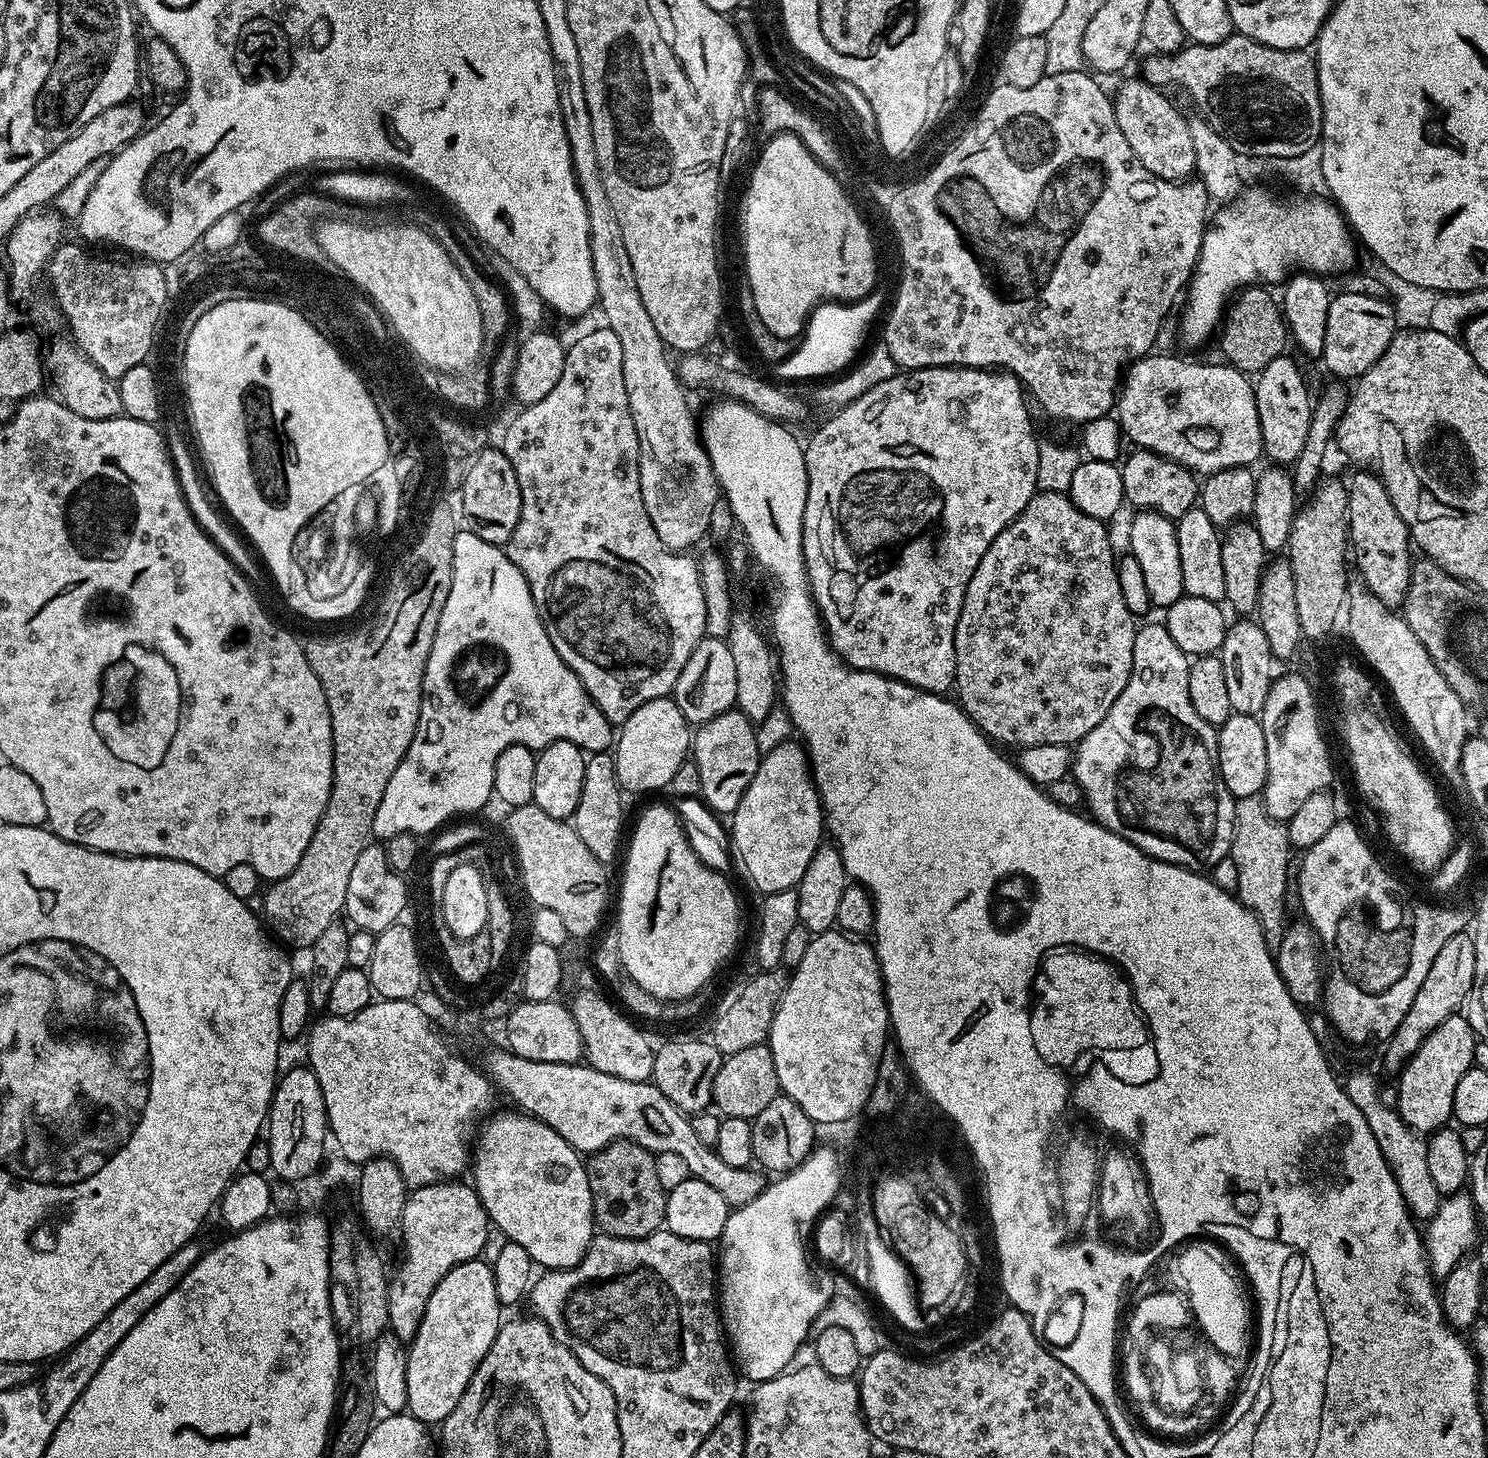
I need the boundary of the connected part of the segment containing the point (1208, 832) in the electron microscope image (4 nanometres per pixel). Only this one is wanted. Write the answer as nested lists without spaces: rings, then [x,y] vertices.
[[[1141,623],[1136,629],[1134,662],[1126,690],[1118,694],[1114,706],[1110,706],[1110,714],[1075,745],[1070,776],[1082,786],[1091,819],[1106,830],[1126,838],[1126,842],[1162,862],[1193,870],[1211,870],[1231,850],[1236,800],[1226,790],[1226,782],[1222,782],[1217,729],[1202,722],[1190,702],[1189,663],[1188,653],[1170,638],[1163,623]]]

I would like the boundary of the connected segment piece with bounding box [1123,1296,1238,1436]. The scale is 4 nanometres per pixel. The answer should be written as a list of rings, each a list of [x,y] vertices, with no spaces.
[[[1156,1296],[1156,1298],[1150,1298],[1150,1300],[1142,1302],[1142,1306],[1136,1308],[1136,1332],[1132,1332],[1132,1336],[1136,1336],[1136,1345],[1134,1345],[1136,1352],[1132,1352],[1132,1356],[1127,1356],[1123,1361],[1126,1368],[1128,1368],[1129,1374],[1132,1375],[1129,1380],[1126,1380],[1126,1388],[1128,1392],[1129,1390],[1132,1391],[1132,1398],[1130,1394],[1130,1400],[1131,1403],[1132,1400],[1136,1403],[1134,1408],[1138,1413],[1139,1419],[1156,1434],[1162,1434],[1158,1432],[1165,1432],[1168,1436],[1184,1436],[1187,1432],[1198,1431],[1204,1423],[1215,1418],[1216,1411],[1223,1406],[1224,1399],[1227,1398],[1228,1391],[1231,1390],[1232,1383],[1235,1382],[1236,1375],[1238,1375],[1238,1369],[1230,1366],[1226,1360],[1212,1358],[1212,1360],[1208,1360],[1208,1380],[1212,1382],[1212,1390],[1206,1394],[1206,1400],[1200,1404],[1200,1406],[1202,1406],[1202,1412],[1192,1414],[1192,1418],[1182,1418],[1182,1420],[1178,1420],[1178,1418],[1168,1418],[1168,1416],[1160,1414],[1160,1412],[1154,1408],[1154,1404],[1150,1402],[1150,1392],[1148,1392],[1148,1388],[1146,1388],[1146,1373],[1144,1373],[1144,1366],[1142,1366],[1142,1362],[1146,1362],[1146,1358],[1150,1358],[1152,1352],[1148,1352],[1148,1348],[1140,1348],[1140,1336],[1144,1336],[1144,1344],[1150,1346],[1150,1344],[1152,1344],[1152,1338],[1158,1336],[1158,1324],[1160,1324],[1160,1326],[1178,1326],[1178,1324],[1182,1324],[1184,1320],[1186,1320],[1186,1310],[1184,1310],[1182,1304],[1180,1304],[1176,1298],[1172,1298],[1172,1296]]]

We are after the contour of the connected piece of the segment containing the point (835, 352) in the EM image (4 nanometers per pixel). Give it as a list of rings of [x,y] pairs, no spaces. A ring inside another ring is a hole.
[[[881,291],[862,304],[848,302],[848,296],[838,296],[834,300],[815,303],[804,323],[802,339],[799,341],[801,344],[797,343],[792,355],[786,357],[781,364],[775,365],[774,372],[785,376],[788,380],[808,380],[811,376],[828,378],[847,369],[857,359],[856,351],[860,347],[861,349],[865,347],[864,335],[867,334],[872,319],[879,314],[880,306],[885,303],[885,300],[885,293]]]

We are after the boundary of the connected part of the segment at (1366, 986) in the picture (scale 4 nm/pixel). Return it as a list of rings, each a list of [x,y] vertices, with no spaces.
[[[1344,818],[1337,819],[1332,829],[1327,830],[1318,842],[1310,846],[1303,853],[1304,861],[1300,864],[1300,877],[1294,880],[1294,892],[1300,895],[1300,908],[1304,911],[1303,919],[1311,924],[1316,939],[1322,949],[1323,959],[1326,961],[1326,979],[1324,981],[1324,991],[1322,993],[1322,1011],[1328,1018],[1328,1023],[1332,1025],[1337,1033],[1341,1032],[1352,1044],[1372,1044],[1375,1040],[1387,1042],[1396,1030],[1399,1023],[1405,1018],[1410,1010],[1411,1003],[1414,1002],[1415,995],[1418,994],[1422,982],[1426,981],[1426,976],[1430,971],[1430,966],[1434,964],[1434,958],[1438,957],[1438,950],[1442,949],[1450,938],[1459,932],[1465,931],[1470,924],[1470,916],[1460,908],[1439,908],[1436,904],[1416,904],[1413,908],[1404,908],[1404,900],[1400,897],[1400,884],[1380,865],[1380,860],[1368,849],[1368,844],[1364,841],[1364,836]]]

